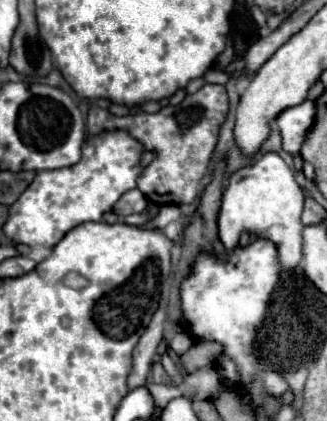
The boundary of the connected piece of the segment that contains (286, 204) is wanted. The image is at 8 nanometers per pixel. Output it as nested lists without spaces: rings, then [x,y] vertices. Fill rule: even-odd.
[[[269,152],[255,160],[253,164],[237,170],[223,192],[223,204],[219,212],[219,238],[227,250],[233,250],[239,244],[243,232],[255,234],[257,238],[265,238],[275,244],[279,266],[283,272],[293,270],[303,254],[301,254],[301,210],[303,210],[303,192],[295,182],[293,170],[285,164],[285,160]]]

